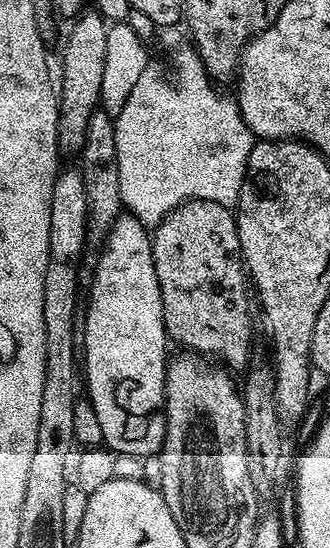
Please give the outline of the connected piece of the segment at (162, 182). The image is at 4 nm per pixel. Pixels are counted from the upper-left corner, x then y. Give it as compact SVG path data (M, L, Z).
M192 46L179 48L173 55L171 77L163 77L155 63L148 64L125 105L116 115L118 176L124 208L148 225L157 225L174 208L189 199L215 200L232 208L239 201L247 172L249 153L257 139L241 117L238 104L223 101Z

